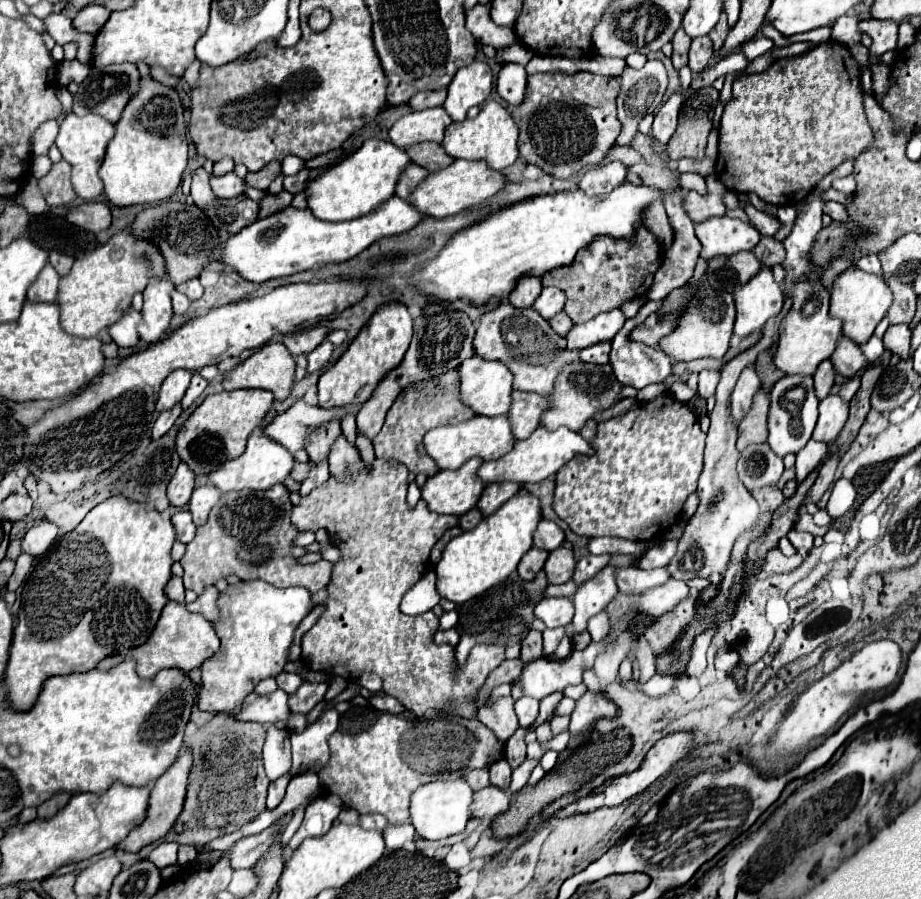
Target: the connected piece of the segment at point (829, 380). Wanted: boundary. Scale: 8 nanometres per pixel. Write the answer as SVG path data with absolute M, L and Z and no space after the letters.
M824 360L822 366L816 368L814 372L814 388L816 388L816 396L822 400L824 396L830 394L830 388L834 384L834 368L830 360Z

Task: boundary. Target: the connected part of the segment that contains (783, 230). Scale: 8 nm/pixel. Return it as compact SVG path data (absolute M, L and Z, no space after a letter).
M780 206L778 208L778 212L776 212L776 218L780 220L780 230L774 234L774 238L776 240L784 240L788 234L790 234L790 228L794 226L794 220L796 220L796 214L798 214L798 210L794 208L794 206Z

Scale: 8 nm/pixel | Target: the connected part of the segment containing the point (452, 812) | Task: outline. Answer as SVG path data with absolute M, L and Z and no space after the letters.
M462 778L436 780L430 784L424 784L410 798L410 824L426 840L442 840L452 834L458 834L466 828L466 822L472 818L472 814L470 814L472 794L474 794L474 790Z

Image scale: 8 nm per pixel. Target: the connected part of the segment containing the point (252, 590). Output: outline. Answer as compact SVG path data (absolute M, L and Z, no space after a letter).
M252 580L228 586L218 598L218 610L220 620L212 626L222 644L220 652L200 666L202 680L196 706L212 714L230 714L244 702L260 680L278 676L284 670L294 630L312 606L306 588L276 588L262 580Z

